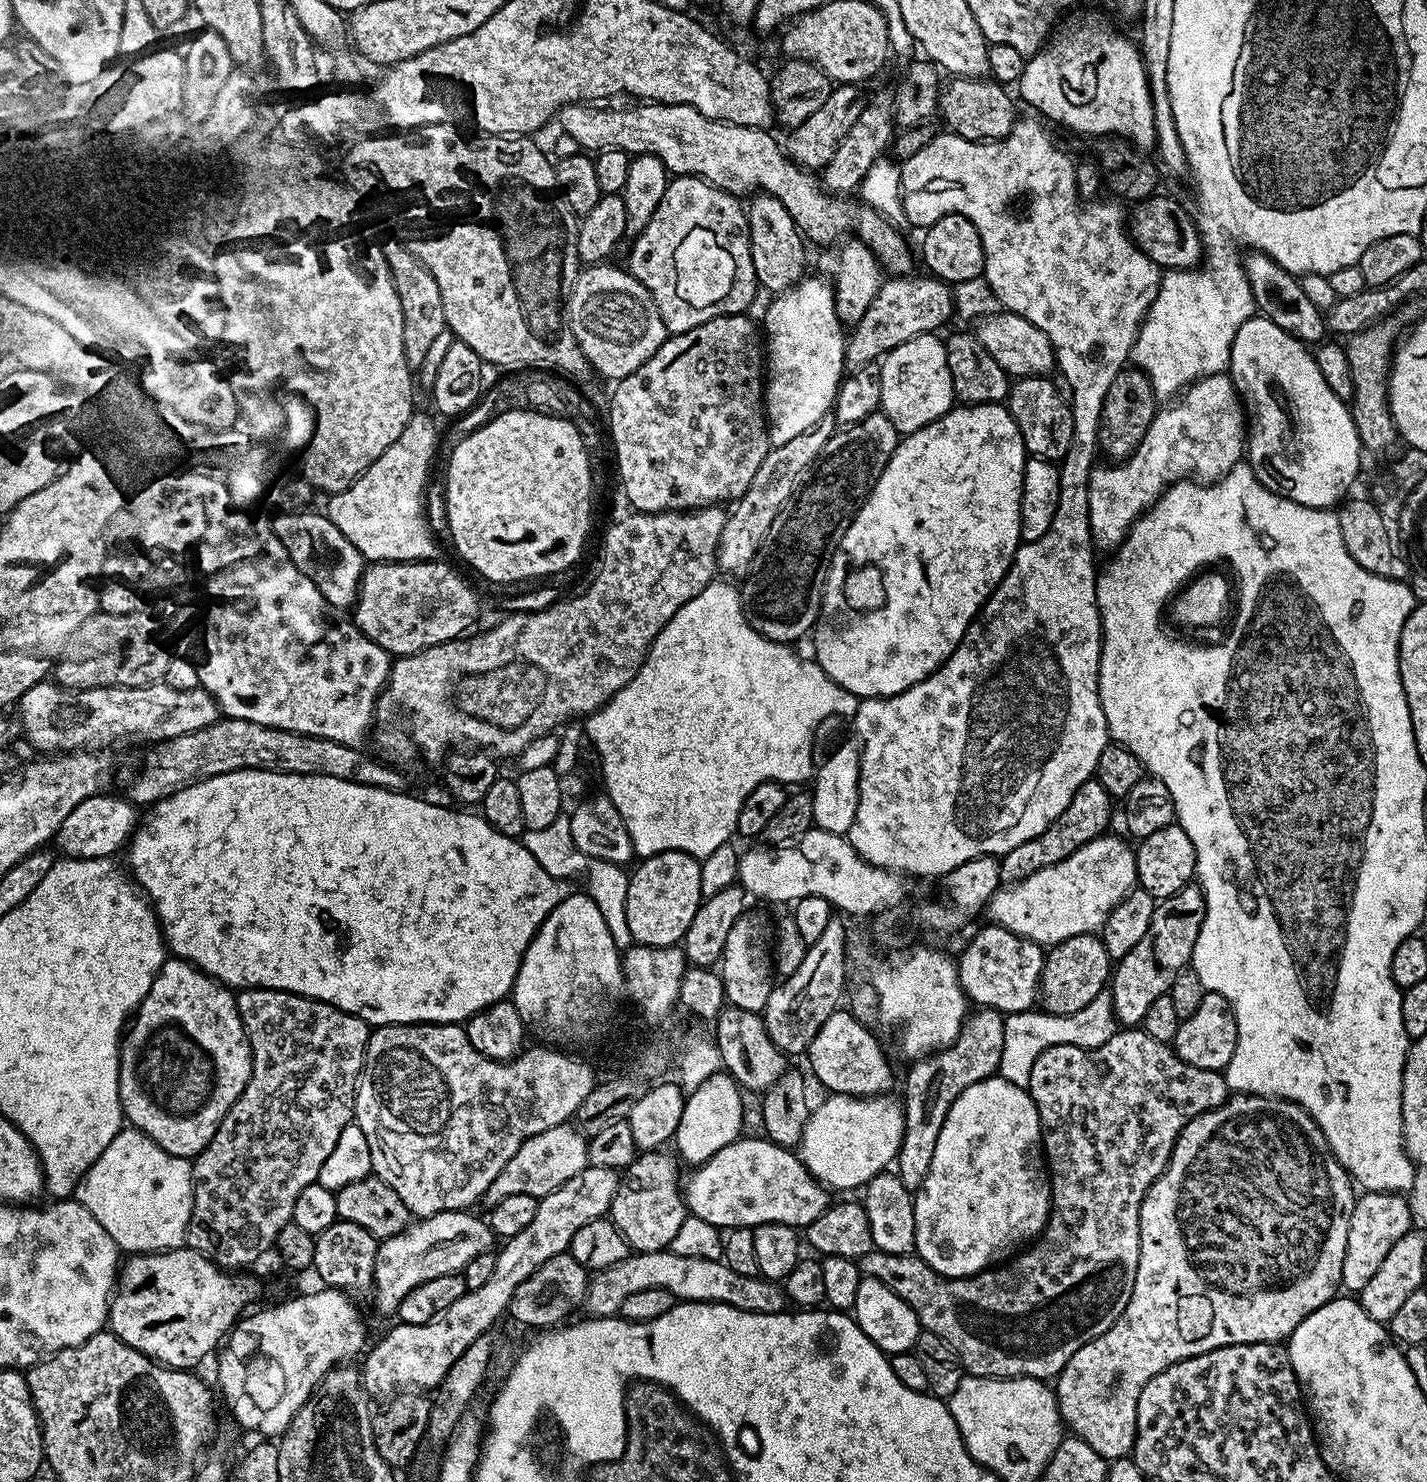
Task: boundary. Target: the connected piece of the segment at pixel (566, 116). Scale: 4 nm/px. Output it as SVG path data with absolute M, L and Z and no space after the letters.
M581 102L578 104L568 104L564 108L561 108L558 113L558 121L560 120L560 124L564 127L564 132L569 136L570 139L573 140L576 144L581 144L581 149L587 150L592 154L599 154L604 151L605 148L613 148L614 150L622 150L623 152L627 152L629 154L639 154L639 153L648 153L650 155L657 156L660 159L665 167L667 168L669 173L675 174L676 176L699 176L701 180L705 180L707 184L712 184L716 188L721 188L723 192L731 192L733 196L740 198L743 197L743 192L748 192L747 194L756 194L760 193L766 196L773 196L774 198L778 198L778 202L782 202L782 206L786 206L786 210L790 210L790 218L794 218L794 222L796 223L797 228L800 229L801 233L809 241L812 240L816 244L824 244L820 246L828 246L833 243L832 239L835 238L839 232L850 232L846 234L854 234L855 239L860 240L866 247L868 247L876 258L879 260L880 267L883 269L885 273L891 274L893 277L902 276L913 271L912 268L912 252L908 249L908 244L906 241L900 237L901 229L897 227L897 225L893 224L891 221L887 220L886 217L877 213L874 209L870 207L870 205L861 202L856 198L845 198L840 194L833 194L822 187L821 181L819 179L816 180L811 171L805 170L800 167L800 165L795 164L794 161L788 156L787 151L783 147L780 148L776 145L776 140L771 136L771 131L765 130L763 128L747 128L746 126L738 126L737 124L724 124L721 120L711 120L710 118L706 118L701 112L698 110L694 110L690 106L686 106L685 104L657 104L655 102L644 102L639 105L641 108L632 108L629 112L607 112L604 109L604 106L589 106L587 103Z

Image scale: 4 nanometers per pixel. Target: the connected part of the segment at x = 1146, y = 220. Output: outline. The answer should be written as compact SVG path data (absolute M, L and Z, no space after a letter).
M1157 194L1141 200L1130 212L1130 235L1143 252L1162 270L1187 270L1197 267L1205 255L1204 242L1193 213L1176 200Z

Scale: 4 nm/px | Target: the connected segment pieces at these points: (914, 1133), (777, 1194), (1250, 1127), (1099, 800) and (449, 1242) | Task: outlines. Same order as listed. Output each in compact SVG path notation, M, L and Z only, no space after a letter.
M992 1008L973 1011L965 1020L958 1038L949 1048L934 1052L911 1065L904 1080L904 1137L894 1161L894 1171L902 1186L913 1194L926 1182L930 1162L934 1162L934 1146L938 1146L938 1134L950 1114L950 1106L970 1086L997 1075L1003 1050L1004 1016Z
M759 1135L739 1138L723 1146L699 1165L683 1185L684 1202L693 1216L721 1230L758 1227L759 1224L785 1224L807 1229L814 1218L829 1208L829 1189L814 1179L808 1167L791 1148L783 1148Z
M1232 1094L1222 1106L1193 1118L1176 1139L1166 1170L1144 1195L1140 1207L1138 1274L1134 1278L1134 1290L1130 1294L1130 1302L1126 1302L1126 1310L1122 1310L1118 1322L1114 1322L1110 1330L1086 1342L1086 1346L1082 1346L1082 1350L1078 1350L1078 1354L1074 1354L1070 1362L1066 1362L1058 1376L1056 1405L1060 1407L1060 1418L1067 1431L1082 1438L1082 1442L1094 1446L1094 1450L1098 1450L1104 1460L1111 1462L1125 1459L1136 1441L1138 1398L1150 1378L1162 1374L1162 1370L1177 1364L1179 1360L1201 1356L1215 1348L1225 1348L1231 1344L1270 1344L1291 1336L1293 1330L1310 1313L1333 1299L1341 1287L1342 1258L1346 1258L1346 1234L1350 1230L1350 1214L1354 1210L1357 1197L1352 1188L1354 1189L1352 1177L1330 1150L1314 1118L1310 1118L1307 1110L1293 1100L1282 1100L1279 1096Z
M1094 778L1082 782L1074 798L1070 798L1070 806L1066 806L1066 810L1062 810L1062 814L1054 818L1054 822L1050 822L1042 834L1038 834L1038 838L1030 838L1030 842L1022 842L1022 846L1014 846L1014 850L999 857L1001 881L1008 886L1022 882L1022 878L1030 878L1030 874L1046 870L1046 866L1054 866L1054 862L1070 858L1070 854L1086 846L1086 842L1105 835L1109 831L1108 823L1112 820L1112 804L1114 798L1106 786L1102 786L1102 782Z
M468 1210L443 1212L425 1216L409 1223L408 1227L396 1236L379 1241L376 1250L376 1274L374 1277L374 1297L376 1304L384 1312L399 1313L400 1304L419 1284L434 1278L455 1276L463 1273L464 1267L479 1252L493 1247L492 1227L487 1219L471 1216Z

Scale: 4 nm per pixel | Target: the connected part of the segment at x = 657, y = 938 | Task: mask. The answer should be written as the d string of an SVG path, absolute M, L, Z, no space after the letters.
M660 851L656 855L645 857L640 866L629 875L626 890L626 924L636 944L651 948L675 947L684 939L704 897L701 894L700 860L685 851Z

